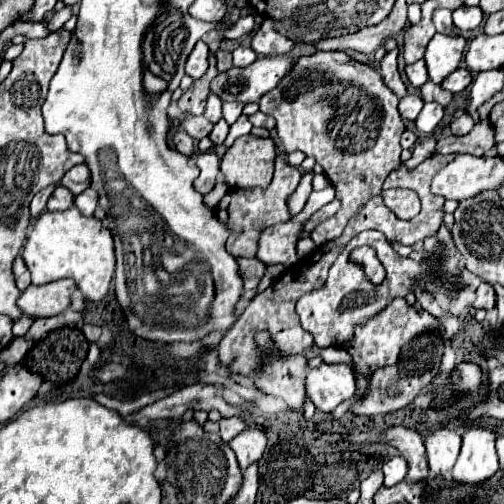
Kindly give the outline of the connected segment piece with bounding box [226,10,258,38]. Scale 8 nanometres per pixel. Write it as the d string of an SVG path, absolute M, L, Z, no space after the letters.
M252 10L252 14L240 18L232 30L226 30L226 38L242 38L254 30L254 20L258 16L258 10Z

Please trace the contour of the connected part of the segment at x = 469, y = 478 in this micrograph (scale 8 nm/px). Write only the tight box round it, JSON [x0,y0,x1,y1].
[452,426,499,486]

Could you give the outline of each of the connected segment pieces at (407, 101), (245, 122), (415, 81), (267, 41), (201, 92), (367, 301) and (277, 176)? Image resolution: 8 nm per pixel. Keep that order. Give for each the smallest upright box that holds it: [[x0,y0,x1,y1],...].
[[400,94,424,120],[224,114,252,146],[406,60,428,88],[252,18,294,56],[178,52,218,114],[296,230,468,348],[216,158,302,258]]

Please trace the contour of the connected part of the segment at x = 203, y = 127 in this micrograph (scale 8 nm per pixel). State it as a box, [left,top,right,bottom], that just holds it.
[182,116,212,140]

